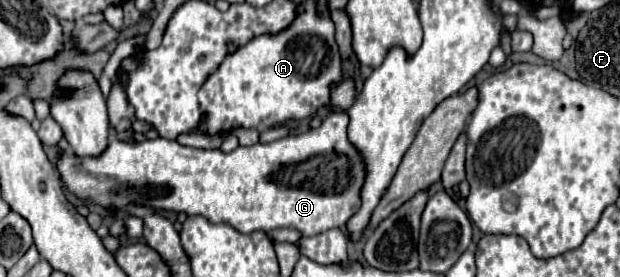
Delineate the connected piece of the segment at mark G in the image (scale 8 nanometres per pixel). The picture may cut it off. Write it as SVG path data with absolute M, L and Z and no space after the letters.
M333 112L319 128L309 128L303 134L291 134L269 144L239 146L225 154L221 150L199 150L183 146L175 140L155 138L143 142L125 142L111 138L109 146L99 156L81 158L73 152L61 152L55 168L61 182L87 206L123 212L127 206L151 206L155 210L185 212L187 216L205 216L211 222L229 222L243 234L255 230L271 232L275 228L295 228L303 236L315 236L331 228L341 228L361 208L361 186L365 182L365 160L347 138L349 114Z

